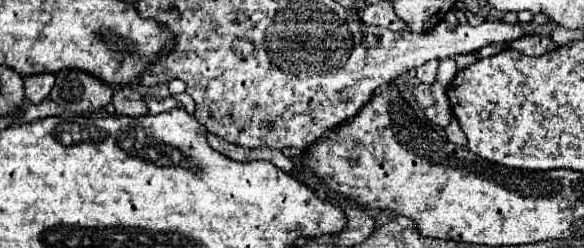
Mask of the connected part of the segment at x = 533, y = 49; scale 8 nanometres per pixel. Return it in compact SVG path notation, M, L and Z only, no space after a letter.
M529 34L527 38L519 38L519 42L509 42L505 44L505 48L513 48L513 50L519 50L527 56L543 56L551 50L555 50L555 42L551 38L545 38L545 36L537 36L537 34Z

